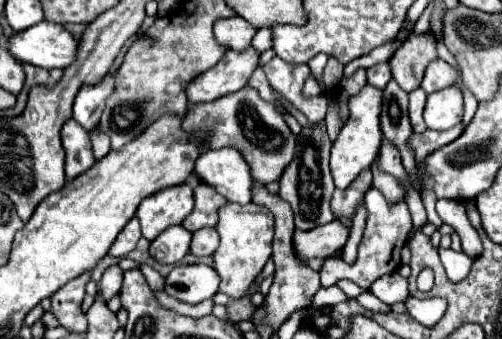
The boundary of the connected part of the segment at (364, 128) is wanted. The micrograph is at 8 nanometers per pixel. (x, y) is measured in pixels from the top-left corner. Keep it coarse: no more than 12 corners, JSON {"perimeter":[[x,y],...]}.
{"perimeter":[[382,90],[350,98],[332,146],[336,188],[348,188],[382,146]]}

